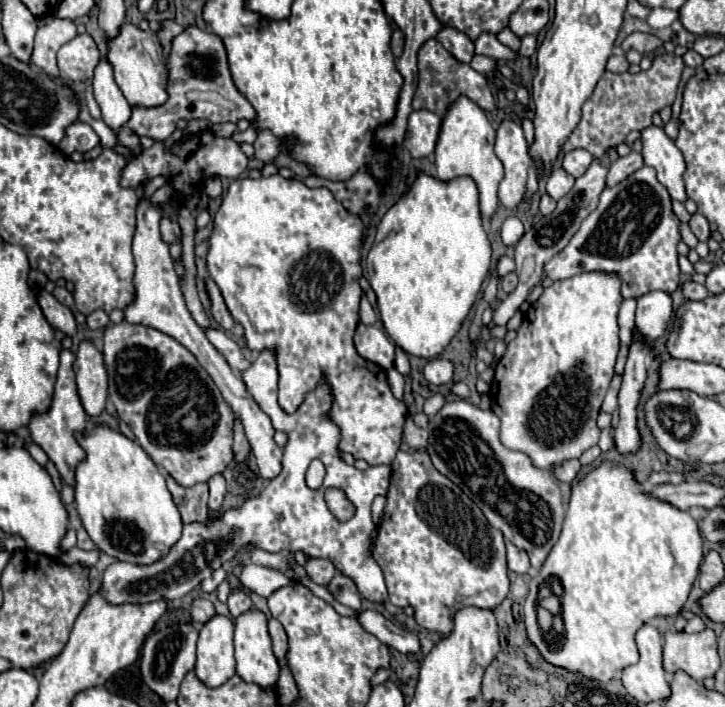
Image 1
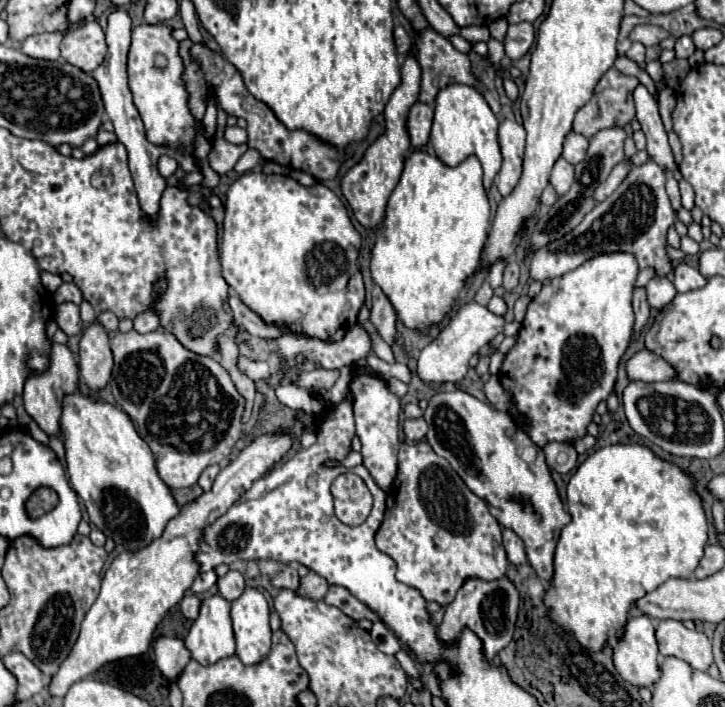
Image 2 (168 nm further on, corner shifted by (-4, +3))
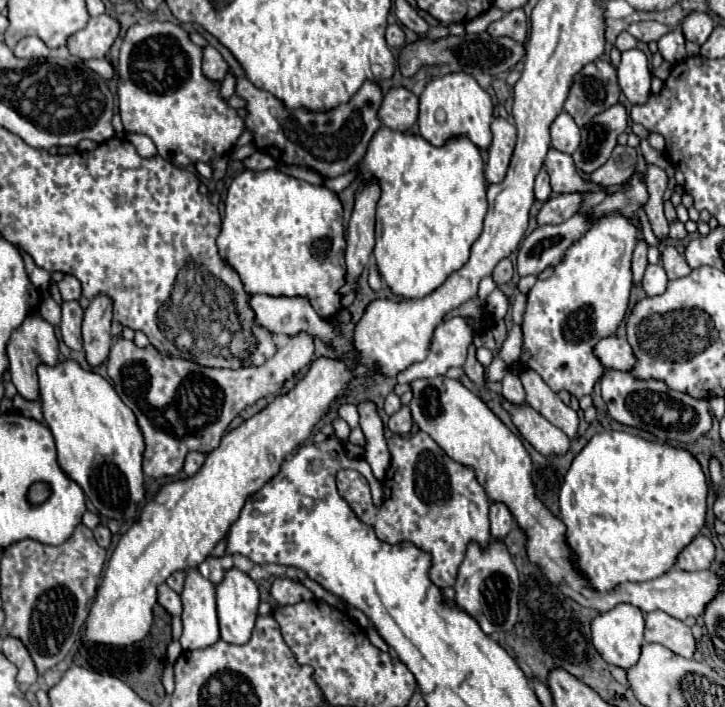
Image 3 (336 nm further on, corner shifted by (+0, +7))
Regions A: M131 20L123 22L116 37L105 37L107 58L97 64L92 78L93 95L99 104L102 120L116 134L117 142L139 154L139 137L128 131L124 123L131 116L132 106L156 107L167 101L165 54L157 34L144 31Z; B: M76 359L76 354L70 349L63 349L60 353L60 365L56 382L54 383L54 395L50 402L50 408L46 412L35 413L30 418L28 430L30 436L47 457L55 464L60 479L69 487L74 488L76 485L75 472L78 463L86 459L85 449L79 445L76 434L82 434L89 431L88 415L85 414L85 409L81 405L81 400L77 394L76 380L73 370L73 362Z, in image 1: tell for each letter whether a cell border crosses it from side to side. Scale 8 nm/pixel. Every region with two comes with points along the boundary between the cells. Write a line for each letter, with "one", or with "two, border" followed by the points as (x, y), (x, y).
A: two, border (107, 60), (112, 69), (114, 82), (131, 106)
B: one

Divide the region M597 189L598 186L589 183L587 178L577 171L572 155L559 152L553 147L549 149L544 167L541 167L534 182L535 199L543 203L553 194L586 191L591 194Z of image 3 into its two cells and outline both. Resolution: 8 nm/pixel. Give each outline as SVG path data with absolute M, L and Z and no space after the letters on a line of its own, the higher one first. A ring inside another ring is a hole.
M553 147L545 157L544 167L550 176L554 195L586 191L591 194L598 189L598 186L589 183L587 178L577 171L572 155L559 152Z
M541 167L541 171L537 174L534 182L534 195L535 199L539 202L547 202L553 195L553 189L551 189L550 176L545 167Z

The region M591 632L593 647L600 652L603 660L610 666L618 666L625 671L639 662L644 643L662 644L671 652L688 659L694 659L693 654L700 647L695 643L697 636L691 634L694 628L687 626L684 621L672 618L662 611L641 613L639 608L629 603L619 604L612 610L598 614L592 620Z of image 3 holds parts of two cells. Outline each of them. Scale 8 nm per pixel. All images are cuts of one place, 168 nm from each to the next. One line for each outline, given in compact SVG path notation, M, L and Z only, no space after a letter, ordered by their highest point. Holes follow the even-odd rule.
M624 603L612 610L602 612L592 620L591 632L593 647L610 666L618 666L627 671L639 662L645 633L644 613L641 613L639 608Z
M662 611L644 613L644 619L644 643L662 644L682 658L694 659L693 654L700 647L695 643L697 636L691 634L694 628Z

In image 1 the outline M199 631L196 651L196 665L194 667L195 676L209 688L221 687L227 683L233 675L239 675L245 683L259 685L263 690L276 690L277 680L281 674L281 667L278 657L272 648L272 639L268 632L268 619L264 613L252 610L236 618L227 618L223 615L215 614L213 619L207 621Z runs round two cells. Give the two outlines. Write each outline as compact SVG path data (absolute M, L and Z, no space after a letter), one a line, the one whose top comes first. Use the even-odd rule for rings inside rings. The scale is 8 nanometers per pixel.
M254 609L233 620L236 675L239 675L245 683L259 685L265 691L276 690L281 667L278 657L273 652L272 639L268 632L268 619L265 614Z
M215 614L199 631L195 676L209 688L221 687L236 674L234 620Z

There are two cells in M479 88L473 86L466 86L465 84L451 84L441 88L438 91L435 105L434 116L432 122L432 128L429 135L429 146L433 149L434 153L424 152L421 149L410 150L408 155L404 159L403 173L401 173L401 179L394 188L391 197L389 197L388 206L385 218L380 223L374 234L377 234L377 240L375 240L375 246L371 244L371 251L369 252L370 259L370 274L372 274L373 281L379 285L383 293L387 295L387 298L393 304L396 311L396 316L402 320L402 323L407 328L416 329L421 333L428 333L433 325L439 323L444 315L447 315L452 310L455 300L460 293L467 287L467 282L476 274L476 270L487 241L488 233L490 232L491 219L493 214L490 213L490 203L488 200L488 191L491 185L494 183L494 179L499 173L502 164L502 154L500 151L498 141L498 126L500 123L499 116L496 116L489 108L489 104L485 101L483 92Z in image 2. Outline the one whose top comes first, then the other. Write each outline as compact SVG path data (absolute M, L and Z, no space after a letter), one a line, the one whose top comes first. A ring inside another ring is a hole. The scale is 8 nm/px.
M451 84L438 91L432 128L429 135L429 146L443 163L455 167L465 158L475 155L481 162L484 172L484 187L489 189L499 173L502 164L502 154L498 141L499 116L496 116L485 101L479 88L465 84Z
M421 149L410 150L408 155L404 159L403 173L401 173L401 179L394 188L391 197L389 197L388 206L385 218L380 223L374 234L377 234L377 240L375 240L375 246L371 244L371 251L369 252L370 259L370 274L372 274L373 281L379 285L383 293L387 295L387 298L393 304L396 311L396 316L402 320L402 323L407 328L416 329L421 333L428 333L433 325L439 323L444 315L447 315L452 310L455 300L460 293L467 287L467 282L476 274L476 270L487 241L488 233L490 232L491 219L493 214L490 213L490 203L488 200L488 191L484 187L484 172L479 159L475 155L468 156L461 163L457 163L457 166L451 167L443 163L437 155L424 152Z

